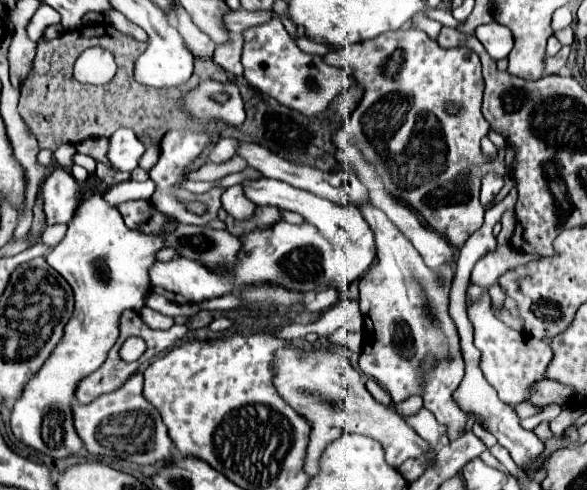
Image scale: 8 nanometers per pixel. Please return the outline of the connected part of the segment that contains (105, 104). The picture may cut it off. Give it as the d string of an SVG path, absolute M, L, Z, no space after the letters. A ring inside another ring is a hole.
M80 27L78 31L66 31L64 35L60 35L54 41L48 41L48 43L40 41L40 43L42 45L38 45L36 57L32 61L32 71L28 73L26 81L20 87L20 105L18 105L20 115L26 119L32 133L38 137L40 149L54 151L64 143L76 145L76 143L82 143L90 137L110 137L114 131L118 131L122 127L132 129L136 135L144 135L144 139L142 139L144 145L158 143L158 135L166 133L166 131L160 131L160 125L168 125L168 121L172 123L172 119L174 119L172 103L164 103L162 89L140 85L134 79L134 63L140 57L140 53L146 49L146 43L138 43L136 39L132 39L130 35L122 35L114 27ZM90 45L110 49L116 57L118 73L106 85L82 85L82 83L74 81L74 77L72 77L72 67L74 67L78 53L82 53L82 49L86 49Z

